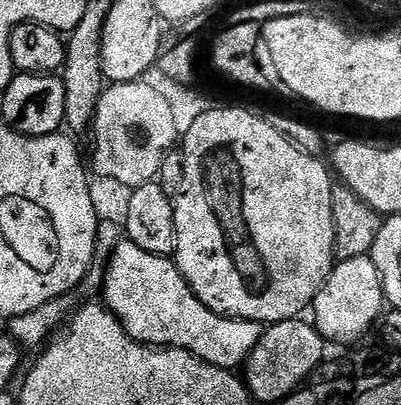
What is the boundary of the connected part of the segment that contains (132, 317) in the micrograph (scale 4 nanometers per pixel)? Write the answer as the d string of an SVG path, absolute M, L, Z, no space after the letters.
M127 239L117 244L109 260L103 286L103 304L109 312L117 316L127 335L131 335L131 339L162 349L182 349L203 359L203 363L211 363L211 367L230 371L240 370L244 366L251 351L255 351L263 332L262 322L224 317L208 309L193 294L185 276L177 270L176 260L151 255L151 251L143 251L143 247L135 247L135 243Z

